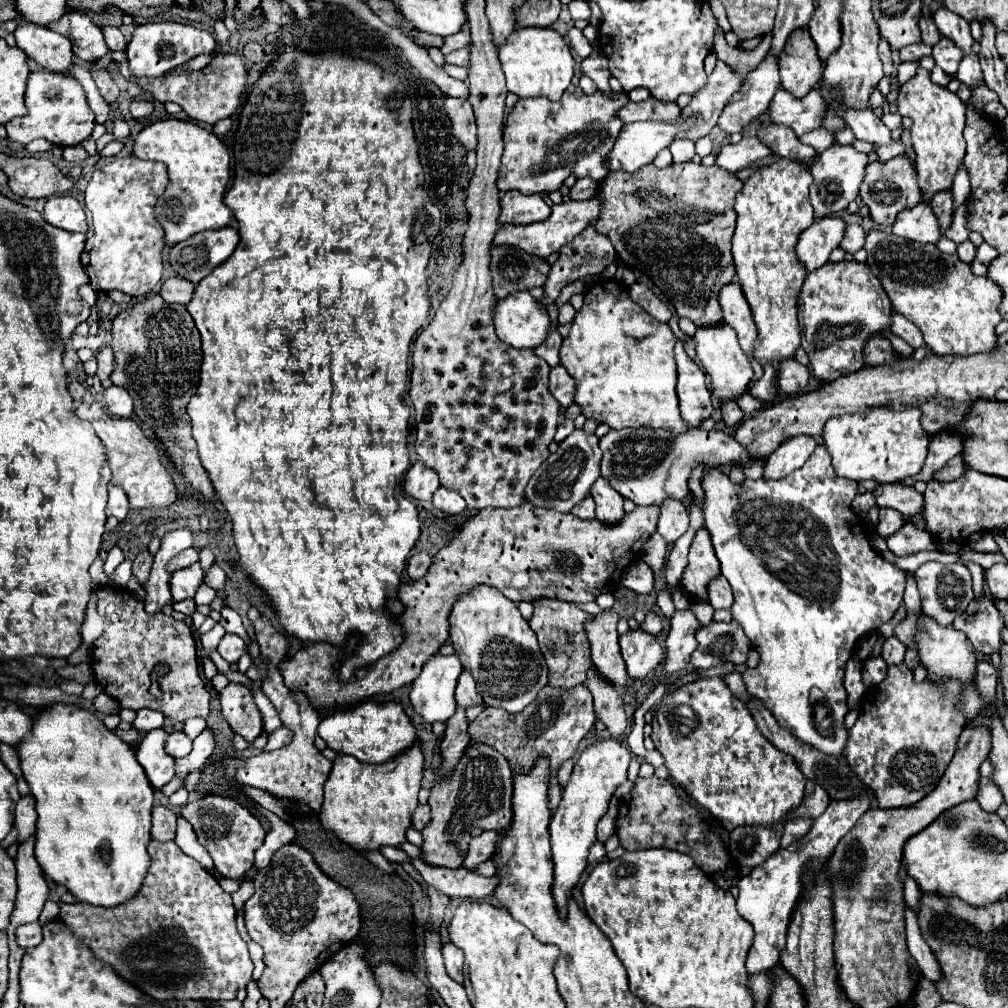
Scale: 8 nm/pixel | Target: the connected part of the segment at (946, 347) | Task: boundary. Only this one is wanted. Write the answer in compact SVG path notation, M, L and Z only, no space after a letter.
M881 230L867 232L863 248L867 250L865 262L869 262L869 270L879 278L883 290L891 298L893 310L899 314L905 314L905 318L921 330L927 342L927 348L933 354L969 356L977 352L991 352L995 348L995 340L997 340L995 326L1001 322L999 302L1003 298L1003 292L993 280L989 280L987 276L983 278L975 276L971 272L971 266L961 262L957 254L943 254L939 252L935 244L921 244L921 242L905 240L905 238L899 238L895 234L881 232Z

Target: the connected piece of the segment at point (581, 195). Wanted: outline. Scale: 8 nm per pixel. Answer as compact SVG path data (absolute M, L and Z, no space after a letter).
M577 178L569 196L573 200L587 200L587 198L593 198L597 192L599 192L599 182L597 180L593 182L589 178Z

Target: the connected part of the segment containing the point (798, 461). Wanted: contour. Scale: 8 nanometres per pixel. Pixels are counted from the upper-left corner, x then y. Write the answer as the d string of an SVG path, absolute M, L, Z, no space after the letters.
M797 436L793 440L785 440L785 444L781 444L781 448L777 448L773 456L767 458L763 478L777 480L799 470L809 460L817 444L817 438L811 436Z

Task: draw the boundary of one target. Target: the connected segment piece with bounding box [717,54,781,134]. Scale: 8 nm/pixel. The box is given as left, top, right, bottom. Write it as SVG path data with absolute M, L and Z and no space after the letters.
M767 54L765 60L745 78L741 92L737 92L737 96L733 96L723 108L717 126L727 134L741 132L751 120L763 114L765 108L769 108L779 86L779 58Z

